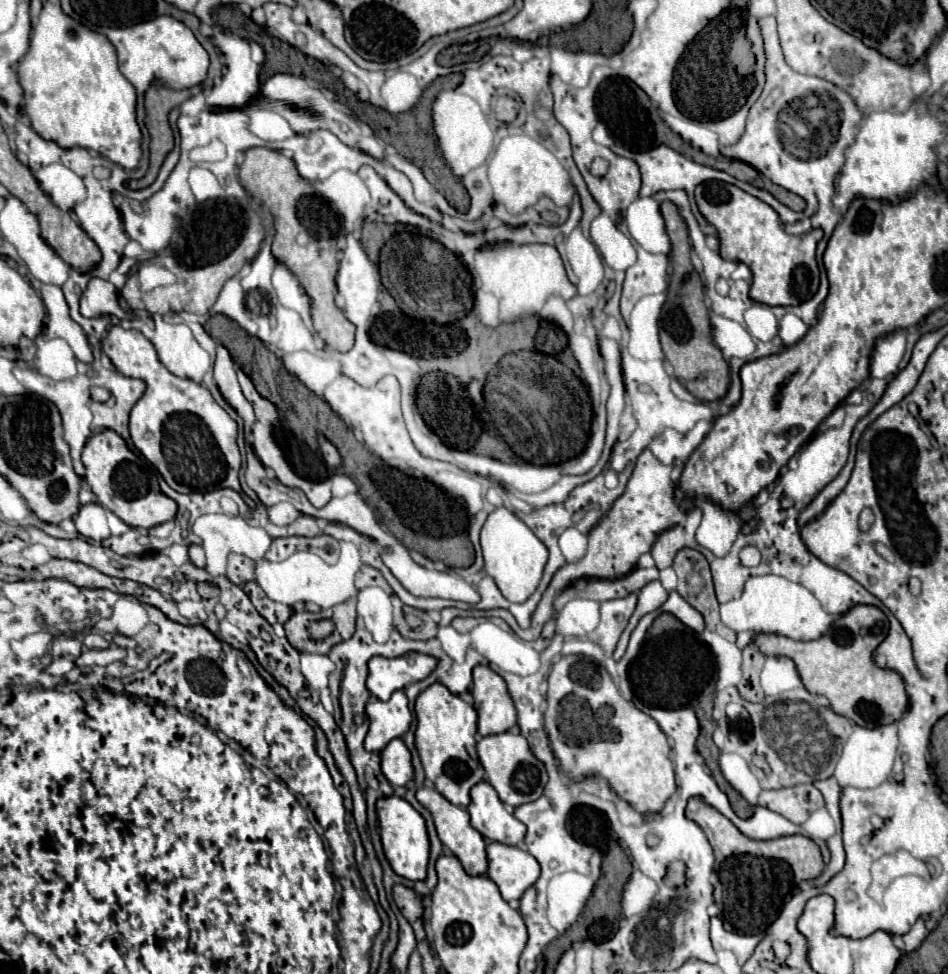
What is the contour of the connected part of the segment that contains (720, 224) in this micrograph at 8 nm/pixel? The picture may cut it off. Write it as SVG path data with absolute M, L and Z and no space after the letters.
M704 181L696 187L694 195L698 211L718 231L720 255L750 267L754 277L750 287L752 301L764 305L800 305L818 291L820 275L814 251L824 235L820 229L812 229L804 237L790 235L770 205L722 181Z

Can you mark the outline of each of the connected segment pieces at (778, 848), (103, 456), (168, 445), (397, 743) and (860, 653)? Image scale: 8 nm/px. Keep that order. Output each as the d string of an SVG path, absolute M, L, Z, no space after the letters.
M690 799L688 817L702 827L706 833L714 855L716 855L716 871L726 889L724 895L724 925L732 933L742 935L758 935L764 933L778 917L786 897L798 887L800 881L816 879L824 861L818 845L802 835L780 837L772 841L754 841L744 837L732 821L728 821L722 813L712 809L702 799Z
M110 429L94 433L88 445L84 447L82 463L86 467L84 479L98 497L100 505L110 509L126 525L150 529L176 517L178 505L170 497L160 493L154 469L148 463L144 463L144 459L134 455L118 433L112 433Z
M114 325L102 339L102 349L114 367L126 377L144 379L148 389L130 413L130 437L134 447L160 471L178 493L196 493L230 487L240 493L238 425L214 401L210 391L190 379L172 375L158 359L154 345L134 329Z
M392 739L380 753L380 759L382 773L390 781L390 785L406 785L414 777L410 751L406 749L402 739Z
M854 605L848 613L834 621L834 629L816 641L794 641L782 635L758 633L754 645L764 655L788 657L796 663L798 675L804 687L814 695L824 695L834 713L854 721L860 727L880 727L898 721L906 707L908 695L904 691L904 681L896 671L878 669L874 665L874 649L882 643L888 633L886 615L874 605Z

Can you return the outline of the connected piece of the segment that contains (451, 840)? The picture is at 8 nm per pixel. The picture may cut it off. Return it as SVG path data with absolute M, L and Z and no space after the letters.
M422 787L416 791L416 799L432 813L432 819L434 819L434 825L436 825L436 831L438 831L438 837L440 841L460 859L464 871L468 875L484 875L486 869L488 869L488 859L486 859L486 841L484 837L470 825L470 817L468 817L468 811L464 807L458 807L458 805L452 805L448 799L444 799L436 789L428 789L428 787Z

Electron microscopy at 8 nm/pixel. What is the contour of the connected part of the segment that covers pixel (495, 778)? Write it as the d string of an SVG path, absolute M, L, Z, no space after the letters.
M506 731L506 733L498 733L498 735L480 737L476 751L478 751L478 759L488 775L488 783L496 789L502 803L518 807L518 805L530 803L542 795L544 785L548 783L546 767L532 755L528 741L520 733Z

